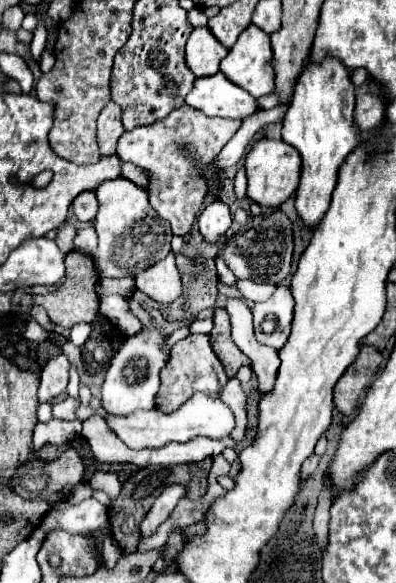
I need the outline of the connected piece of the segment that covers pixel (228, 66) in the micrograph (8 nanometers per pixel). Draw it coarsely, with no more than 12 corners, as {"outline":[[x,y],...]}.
{"outline":[[249,25],[221,61],[255,99],[273,93],[269,35]]}

